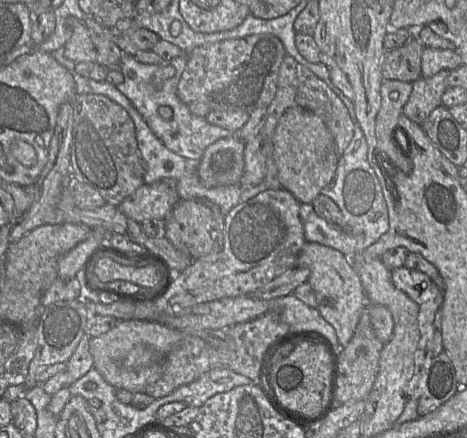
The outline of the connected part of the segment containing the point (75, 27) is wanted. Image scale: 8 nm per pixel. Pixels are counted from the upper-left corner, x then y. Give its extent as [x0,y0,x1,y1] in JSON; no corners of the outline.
[64,16,97,64]

